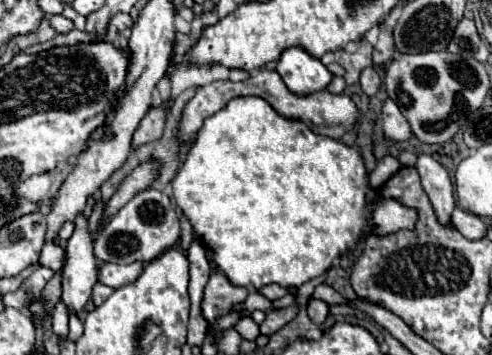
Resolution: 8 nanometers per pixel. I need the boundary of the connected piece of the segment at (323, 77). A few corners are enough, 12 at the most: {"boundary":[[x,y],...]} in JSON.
{"boundary":[[287,48],[279,62],[295,94],[325,90],[333,74],[303,48]]}

